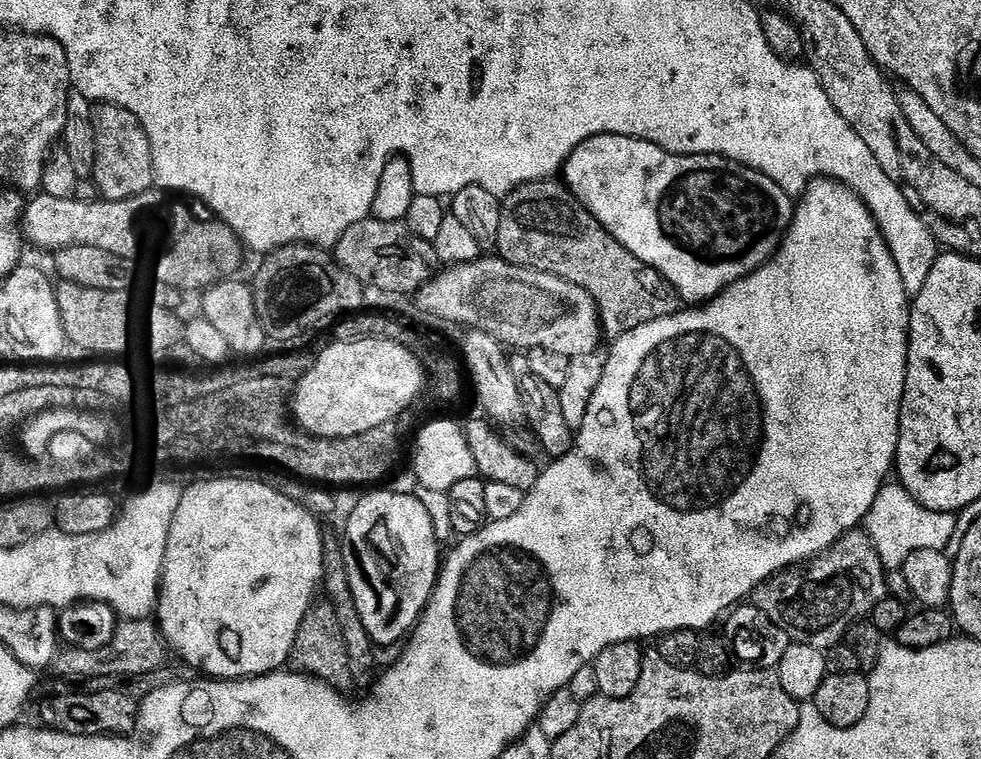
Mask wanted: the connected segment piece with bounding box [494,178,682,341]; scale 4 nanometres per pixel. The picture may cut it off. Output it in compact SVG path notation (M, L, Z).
M549 178L534 180L531 184L519 184L514 191L503 197L498 234L494 241L499 259L514 266L549 272L566 282L574 282L574 286L582 286L582 290L594 298L596 309L600 311L603 335L609 341L616 340L622 334L630 334L630 330L638 330L638 326L646 322L654 322L681 311L682 301L676 287L661 272L626 250L626 246L622 246L609 234L602 221L571 190L563 183L560 185L556 182Z

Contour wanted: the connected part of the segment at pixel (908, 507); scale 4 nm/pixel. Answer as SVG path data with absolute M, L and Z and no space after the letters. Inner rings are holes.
M899 482L885 483L874 506L868 511L866 531L880 555L885 569L903 569L907 558L914 551L944 550L947 544L957 539L957 517L951 512L935 512L921 504L903 484Z

